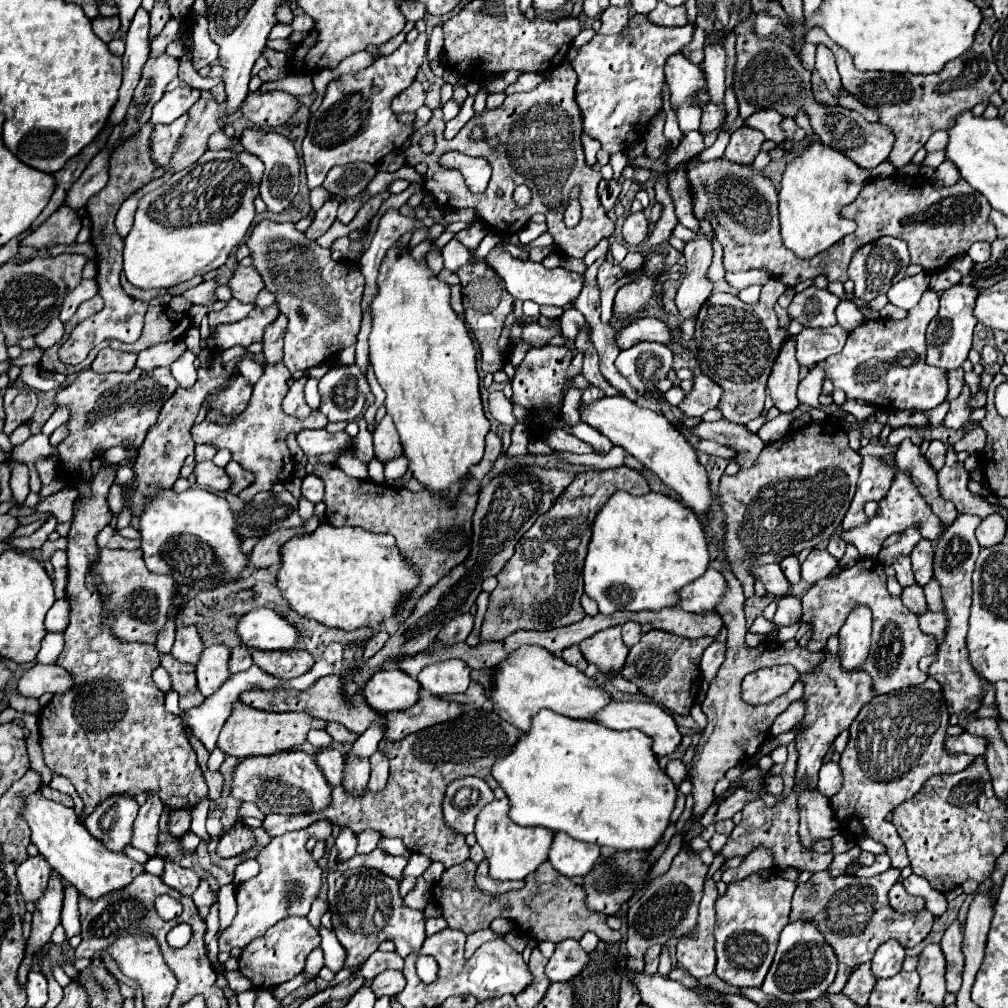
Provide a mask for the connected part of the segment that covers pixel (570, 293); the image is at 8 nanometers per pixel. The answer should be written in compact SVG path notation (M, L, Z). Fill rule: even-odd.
M499 240L499 244L485 256L485 262L497 272L497 276L507 284L507 292L517 300L533 300L537 304L553 304L553 306L567 306L575 300L577 292L581 290L581 274L565 270L561 266L549 270L543 264L535 264L531 260L519 260L505 252L507 240Z

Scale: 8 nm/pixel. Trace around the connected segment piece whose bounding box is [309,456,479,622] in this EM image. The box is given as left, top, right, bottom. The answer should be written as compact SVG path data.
M317 456L309 458L309 464L315 466L315 472L325 482L325 498L327 504L327 520L331 526L359 526L371 532L387 532L393 534L401 552L417 564L421 570L421 584L409 596L407 604L399 608L397 620L403 622L415 608L417 600L433 586L441 576L445 576L453 566L461 564L465 556L469 556L469 540L471 540L471 518L475 512L479 482L469 478L461 488L457 502L447 508L441 496L433 496L429 492L411 492L407 488L385 486L375 482L365 482L357 478L345 476L341 468L335 464L323 464Z

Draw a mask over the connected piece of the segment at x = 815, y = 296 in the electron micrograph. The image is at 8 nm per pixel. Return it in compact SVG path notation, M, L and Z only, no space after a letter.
M809 286L807 290L795 294L787 310L793 320L801 322L807 328L823 328L837 324L835 320L837 304L839 298L829 290L819 290L815 286Z

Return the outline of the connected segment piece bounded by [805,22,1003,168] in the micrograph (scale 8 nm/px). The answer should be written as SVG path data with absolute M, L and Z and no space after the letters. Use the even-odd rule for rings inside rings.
M987 22L981 24L973 48L965 52L965 56L951 60L945 64L945 68L937 74L929 76L917 76L917 74L895 74L895 72L875 72L875 70L857 70L853 66L853 58L845 48L833 44L825 31L816 26L808 31L805 40L815 45L821 43L831 48L835 54L837 70L841 76L841 82L849 94L853 94L861 104L865 104L869 110L879 114L879 122L889 126L895 134L895 146L889 154L889 162L895 168L905 166L911 162L915 152L925 146L929 136L937 130L949 130L955 124L955 118L967 110L971 110L975 104L987 102L993 92L1003 84L1001 74L997 72L997 66L993 62L991 54L991 42L993 30Z

